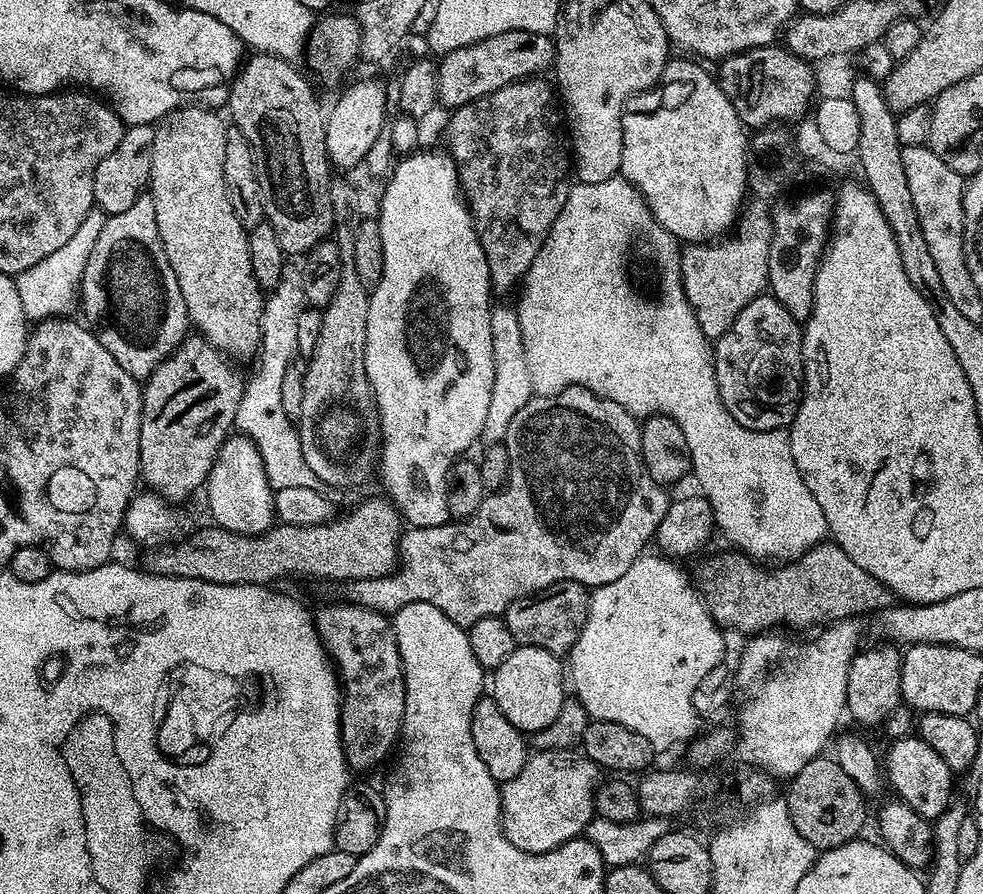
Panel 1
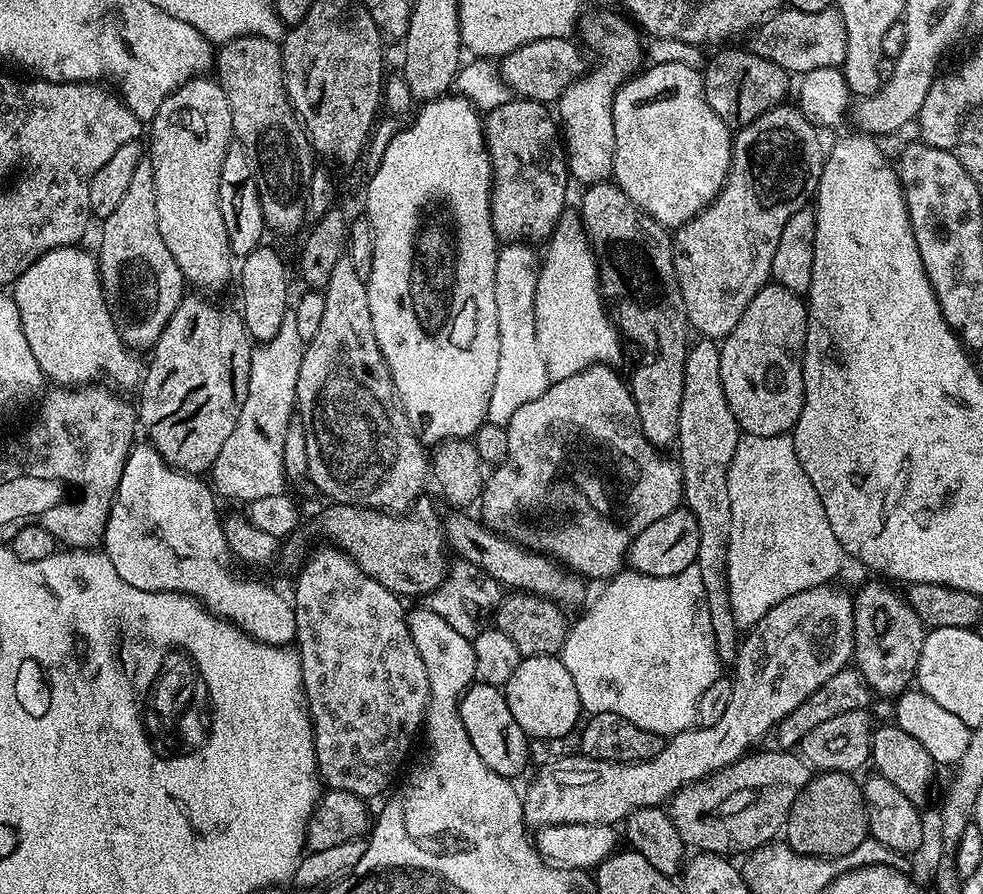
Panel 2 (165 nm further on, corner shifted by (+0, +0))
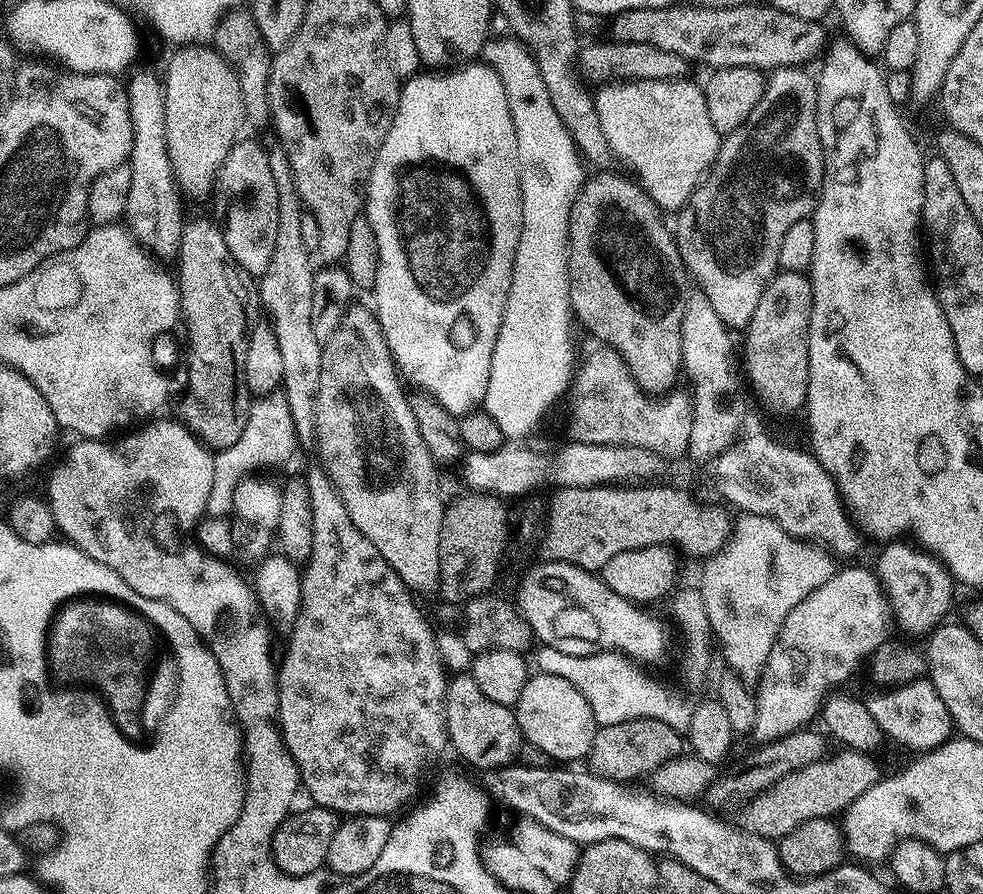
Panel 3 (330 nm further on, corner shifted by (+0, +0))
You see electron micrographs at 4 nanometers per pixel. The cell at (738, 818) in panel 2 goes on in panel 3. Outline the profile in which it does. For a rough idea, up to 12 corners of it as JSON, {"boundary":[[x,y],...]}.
{"boundary":[[825,755],[752,801],[751,827],[779,842],[839,817],[882,779],[874,755]]}

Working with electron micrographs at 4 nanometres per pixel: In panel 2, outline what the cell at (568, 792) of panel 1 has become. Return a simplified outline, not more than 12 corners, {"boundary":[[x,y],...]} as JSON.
{"boundary":[[836,586],[740,642],[722,722],[652,760],[552,760],[525,825],[611,824],[739,760],[854,656]]}

